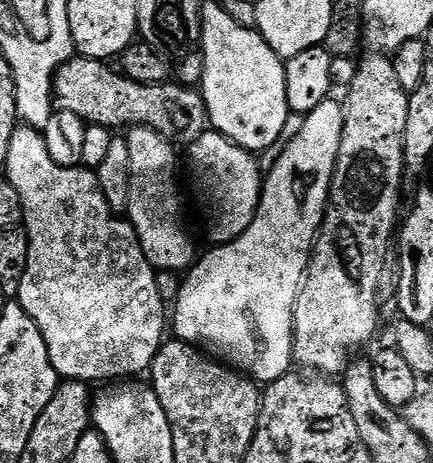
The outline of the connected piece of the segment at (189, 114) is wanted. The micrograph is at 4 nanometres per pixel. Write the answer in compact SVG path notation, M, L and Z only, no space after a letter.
M74 56L58 67L54 79L55 109L74 112L74 116L94 126L149 126L180 148L190 147L210 130L208 109L199 89L181 86L175 80L169 80L163 86L147 86L125 78L108 66L111 65L99 58Z

